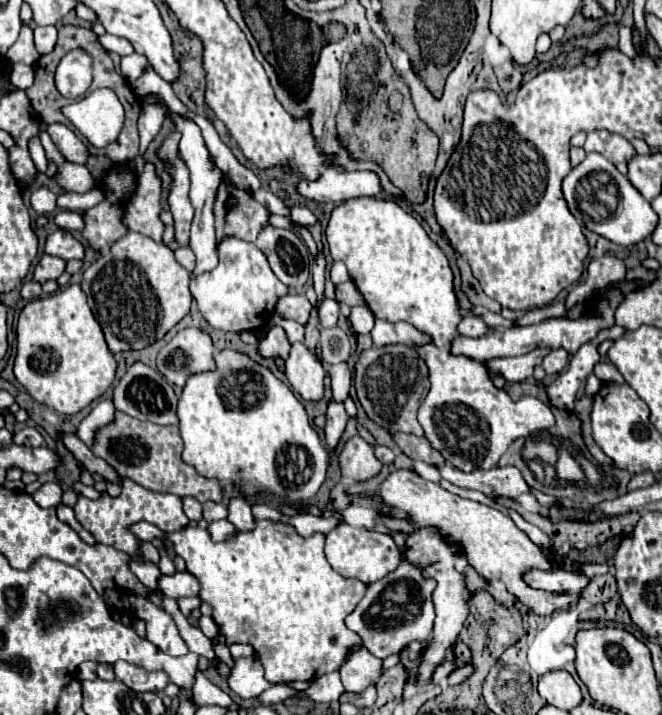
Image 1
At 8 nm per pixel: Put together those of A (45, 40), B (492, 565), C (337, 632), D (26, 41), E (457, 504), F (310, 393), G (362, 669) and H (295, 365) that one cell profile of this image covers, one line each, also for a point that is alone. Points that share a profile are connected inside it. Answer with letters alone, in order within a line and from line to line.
A
B E
C
D
F H
G

